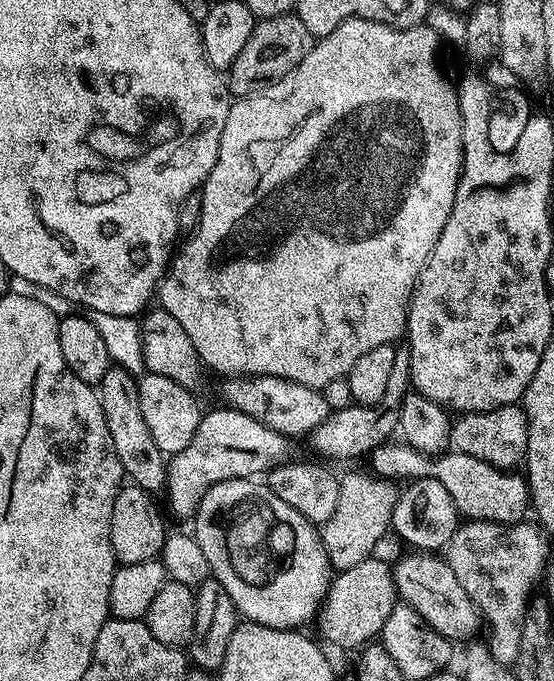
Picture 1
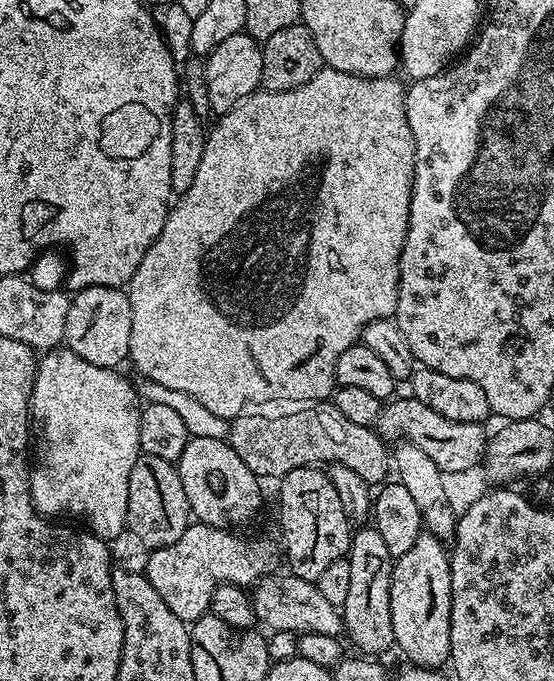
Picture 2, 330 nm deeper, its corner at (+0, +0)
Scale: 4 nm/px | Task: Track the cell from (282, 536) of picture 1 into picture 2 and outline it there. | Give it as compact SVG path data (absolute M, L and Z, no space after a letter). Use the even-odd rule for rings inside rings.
M191 437L186 450L182 450L178 467L188 507L199 523L231 529L236 526L232 524L244 524L255 518L260 508L261 481L252 473L250 466L234 454L227 439Z

